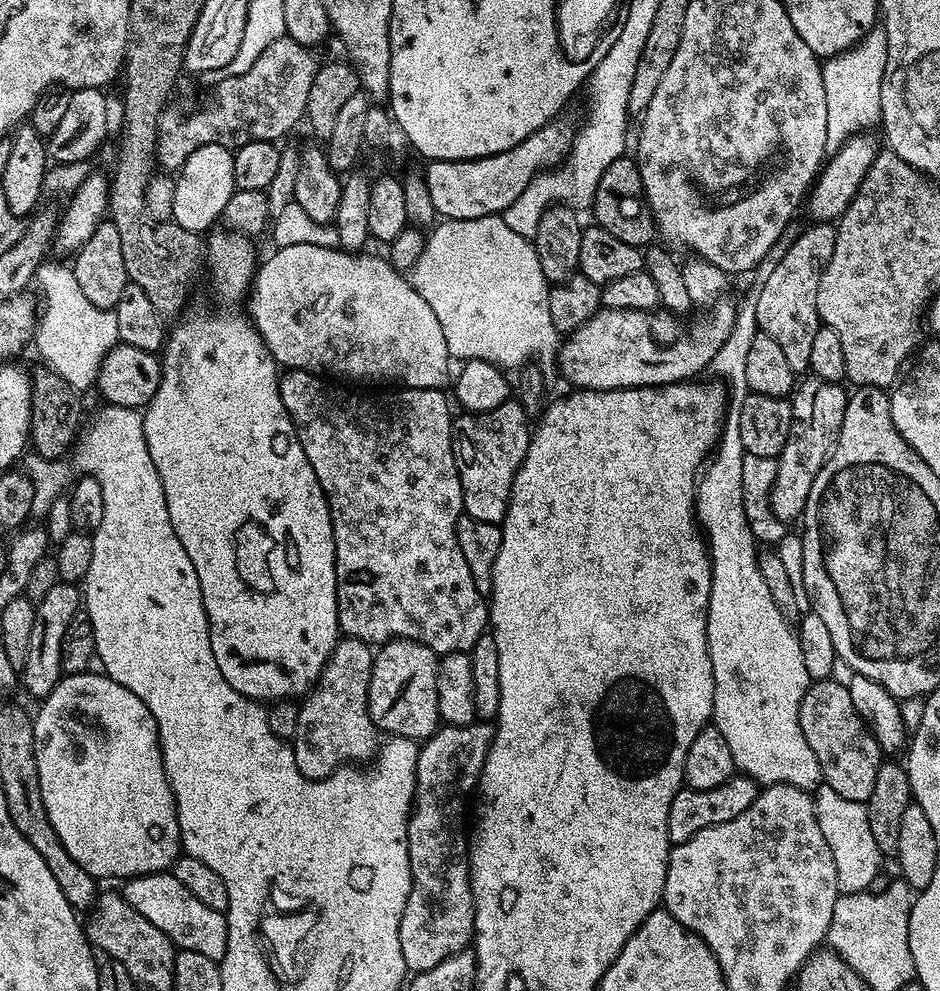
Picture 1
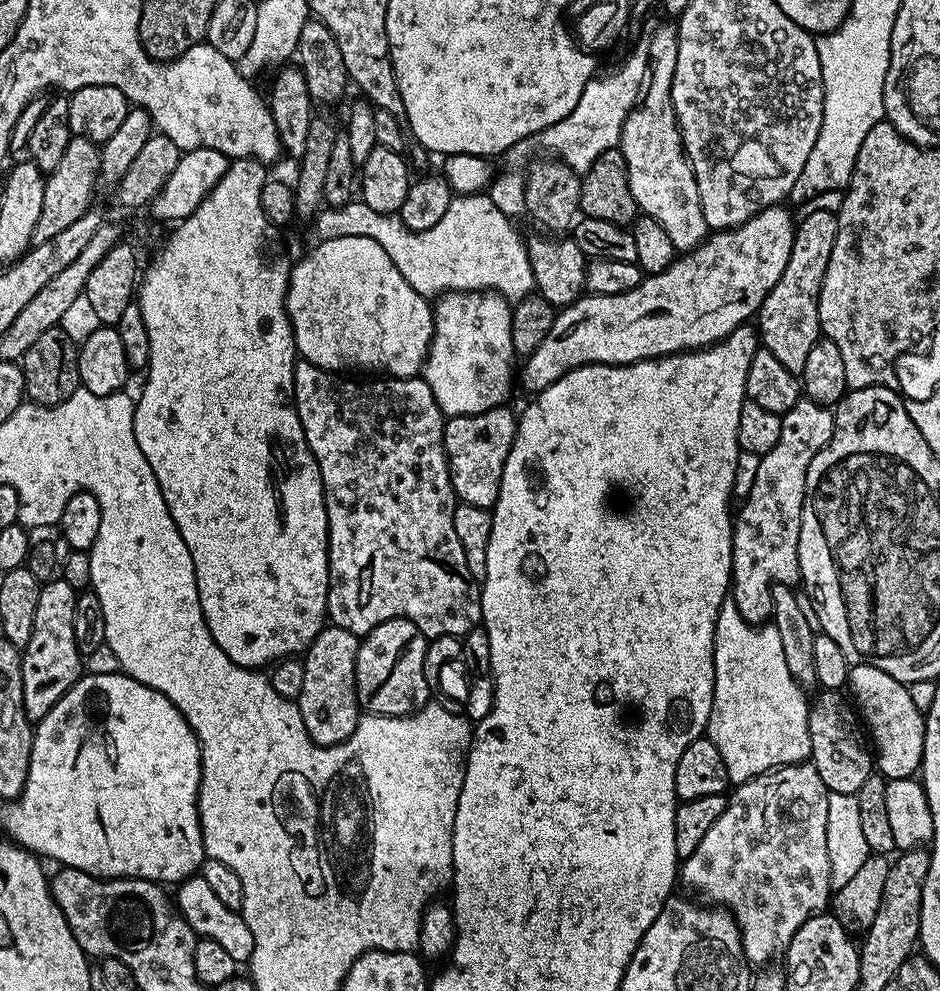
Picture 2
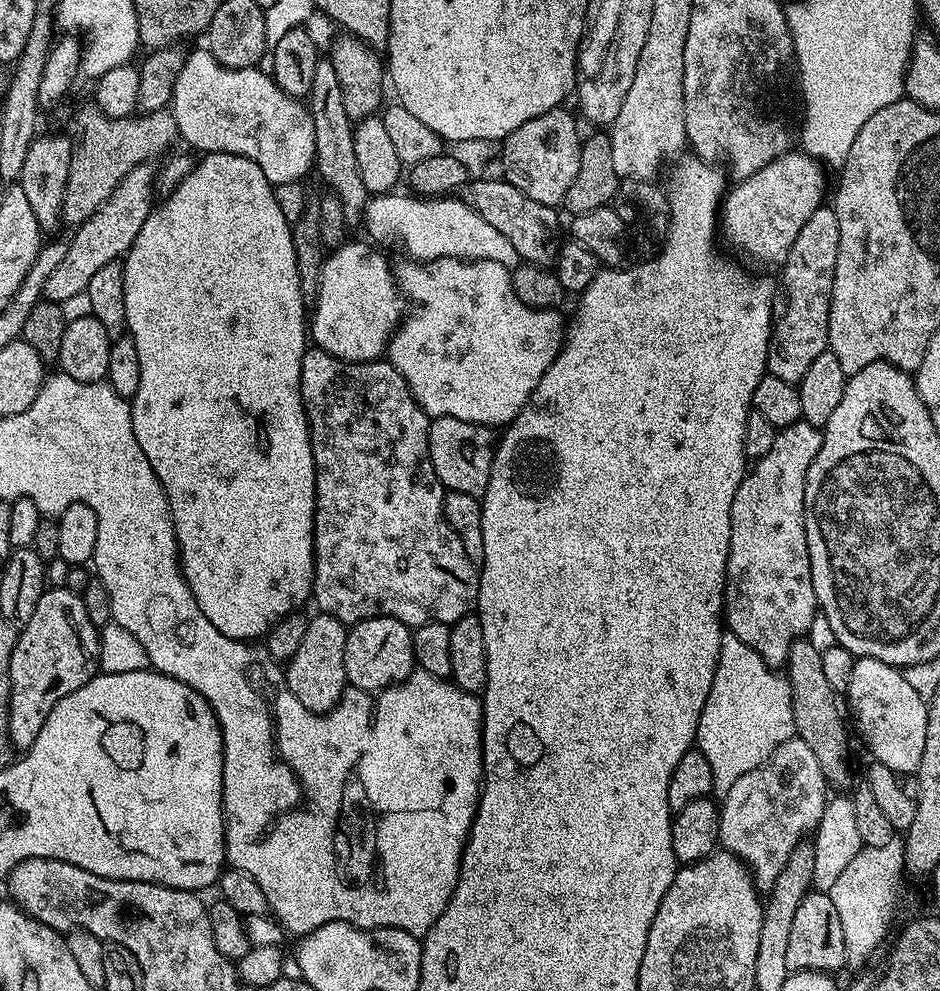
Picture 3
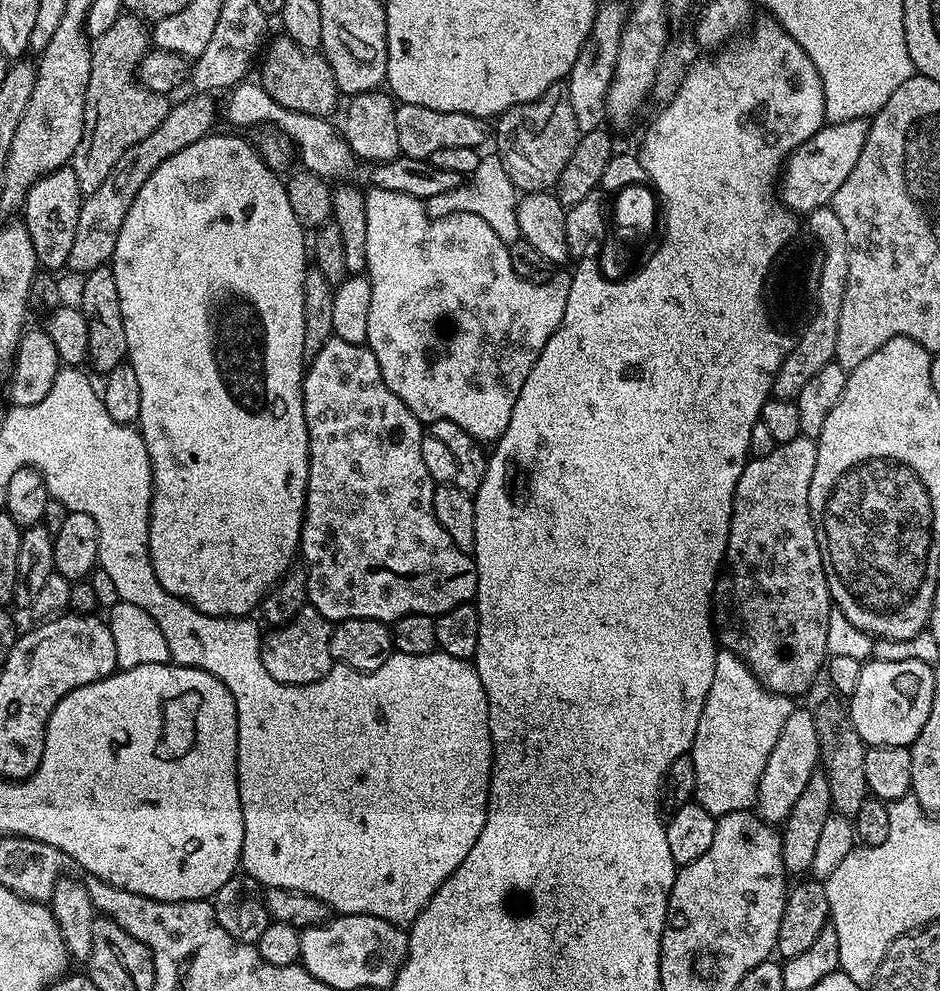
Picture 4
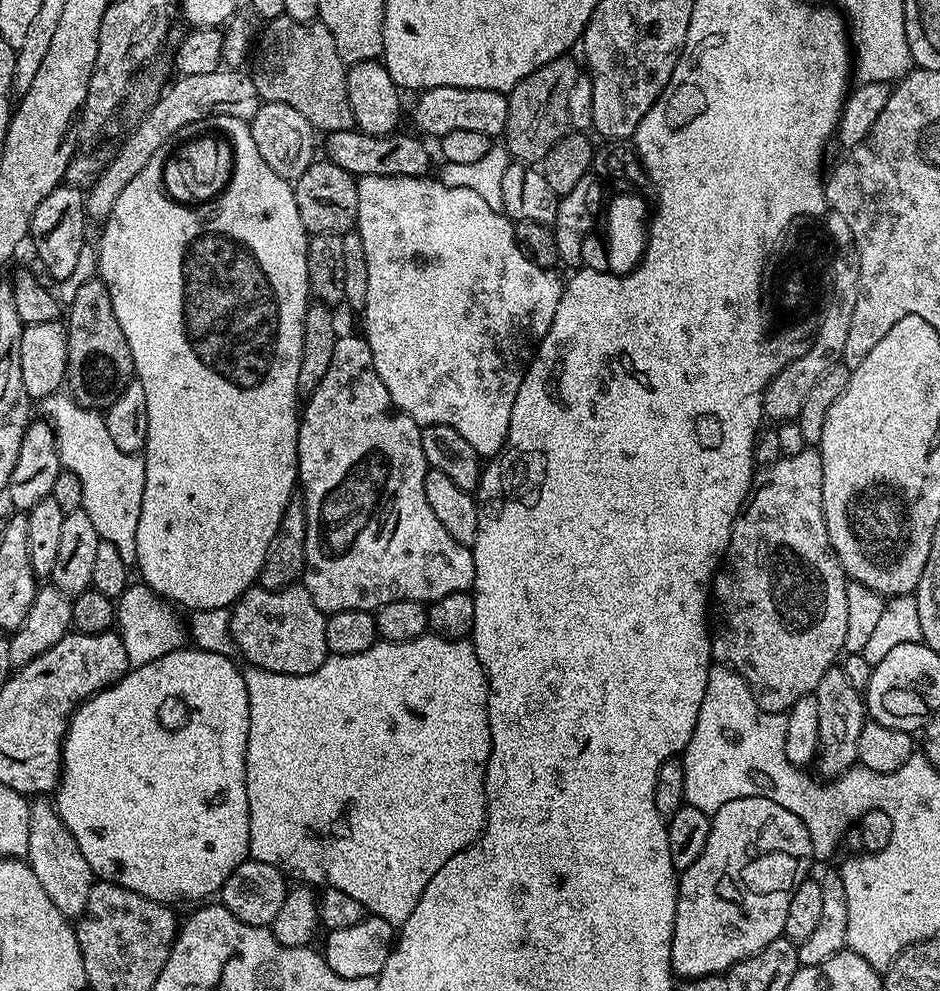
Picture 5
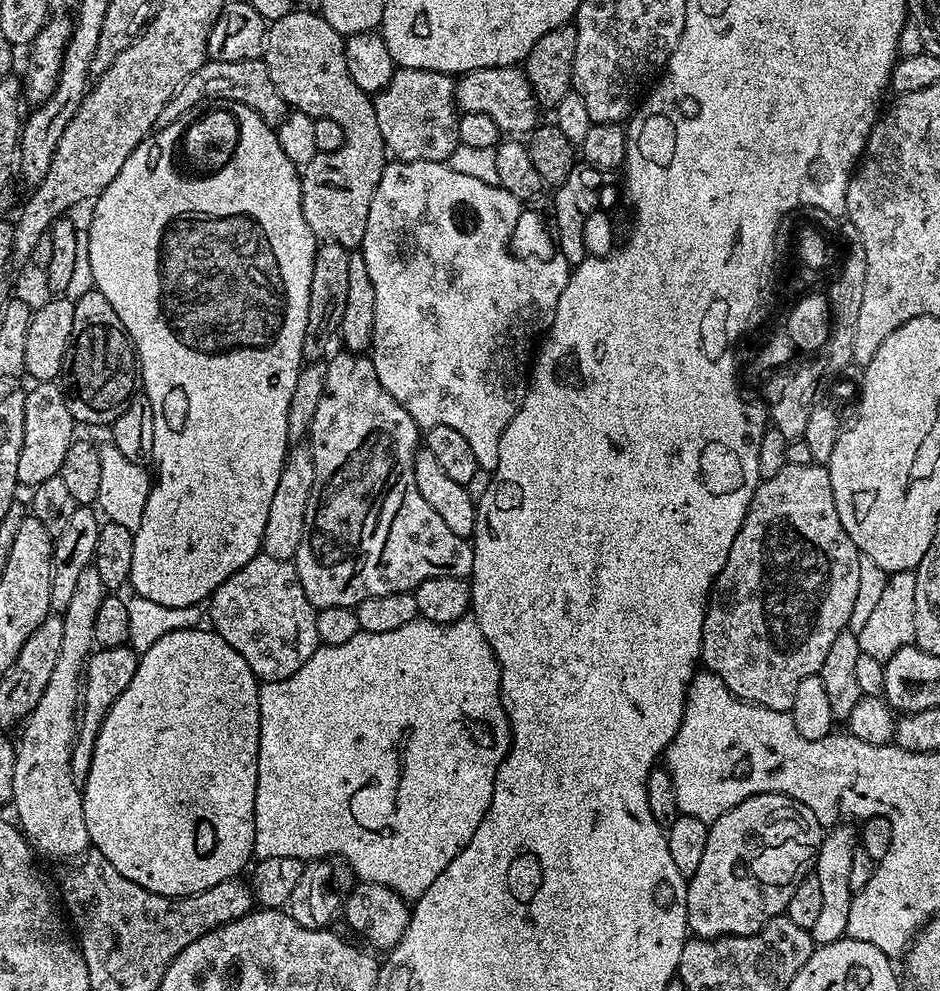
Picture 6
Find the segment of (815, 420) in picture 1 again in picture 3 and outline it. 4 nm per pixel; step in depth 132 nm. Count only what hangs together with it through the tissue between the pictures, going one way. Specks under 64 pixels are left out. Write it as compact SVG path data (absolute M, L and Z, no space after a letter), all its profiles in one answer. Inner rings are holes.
M800 419L779 429L770 454L755 461L745 471L744 480L734 494L734 506L730 506L730 550L724 575L724 611L727 631L733 632L746 646L756 651L767 664L787 665L790 646L796 640L807 637L814 616L818 612L814 582L810 574L810 554L804 529L804 491L806 474L822 450L824 433Z

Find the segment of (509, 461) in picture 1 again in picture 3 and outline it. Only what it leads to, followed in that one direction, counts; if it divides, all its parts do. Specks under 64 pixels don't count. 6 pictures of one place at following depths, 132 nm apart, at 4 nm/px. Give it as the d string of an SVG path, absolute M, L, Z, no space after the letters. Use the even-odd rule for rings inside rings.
M435 417L428 425L428 453L434 474L449 492L483 497L490 482L498 436L485 424L462 422L462 418Z

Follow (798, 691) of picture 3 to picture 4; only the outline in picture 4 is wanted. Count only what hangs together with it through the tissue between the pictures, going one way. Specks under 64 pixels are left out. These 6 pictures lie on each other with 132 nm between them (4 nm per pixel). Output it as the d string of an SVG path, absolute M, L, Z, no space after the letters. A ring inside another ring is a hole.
M828 694L811 709L820 735L820 754L824 777L830 782L830 798L834 812L840 816L855 818L862 810L862 802L870 799L866 786L865 743L852 725L849 709L843 699Z

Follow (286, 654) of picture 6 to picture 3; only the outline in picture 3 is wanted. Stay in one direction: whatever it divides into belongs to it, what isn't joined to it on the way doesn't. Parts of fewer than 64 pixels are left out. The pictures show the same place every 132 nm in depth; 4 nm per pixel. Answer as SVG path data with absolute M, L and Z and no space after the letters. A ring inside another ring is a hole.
M323 614L313 615L308 622L306 630L306 638L302 638L302 646L298 646L298 654L294 654L294 658L287 661L286 668L288 673L285 674L284 680L287 691L294 694L294 698L298 698L298 702L302 702L302 706L306 706L306 710L327 714L328 711L343 696L348 679L346 678L346 638L348 637L348 628L346 625L333 616Z

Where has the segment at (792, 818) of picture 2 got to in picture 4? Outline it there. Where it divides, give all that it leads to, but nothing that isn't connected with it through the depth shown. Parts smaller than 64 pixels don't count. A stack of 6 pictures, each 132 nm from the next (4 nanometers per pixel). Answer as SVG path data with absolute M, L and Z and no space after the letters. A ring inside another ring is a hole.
M793 707L792 711L785 715L778 742L774 742L774 750L770 750L766 770L762 770L754 805L760 819L767 820L773 826L783 825L790 810L794 810L794 802L798 802L806 782L810 782L812 775L817 772L821 760L820 735L816 720L807 707Z

